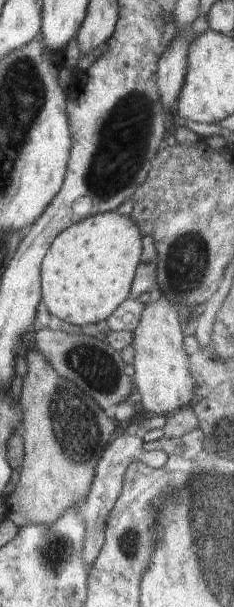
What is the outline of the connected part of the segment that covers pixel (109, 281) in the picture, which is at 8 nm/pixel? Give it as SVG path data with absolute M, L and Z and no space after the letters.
M117 211L86 217L63 230L41 264L42 301L47 311L73 325L105 321L129 298L141 259L142 236L139 225Z

